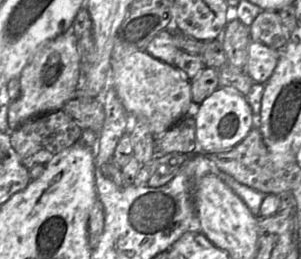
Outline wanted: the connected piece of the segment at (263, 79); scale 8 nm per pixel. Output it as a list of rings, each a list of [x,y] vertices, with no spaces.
[[[250,41],[248,45],[248,59],[246,73],[251,79],[259,84],[265,85],[278,63],[281,51]]]

